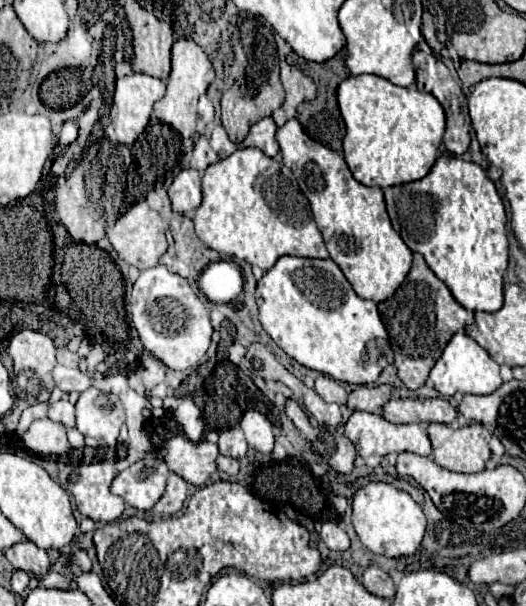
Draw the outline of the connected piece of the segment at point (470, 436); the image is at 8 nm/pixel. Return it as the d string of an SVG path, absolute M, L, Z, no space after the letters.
M429 424L433 460L453 472L481 472L491 456L487 430L481 424L451 428L447 424Z

